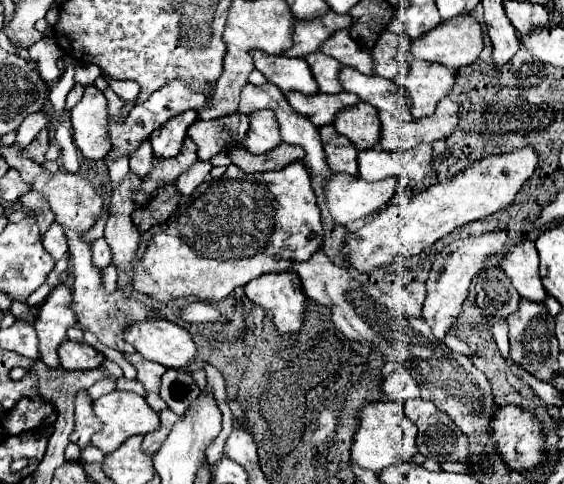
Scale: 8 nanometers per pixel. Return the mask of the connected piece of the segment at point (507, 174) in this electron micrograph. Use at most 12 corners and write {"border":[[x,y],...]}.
{"border":[[530,147],[484,157],[348,235],[360,273],[506,209]]}

